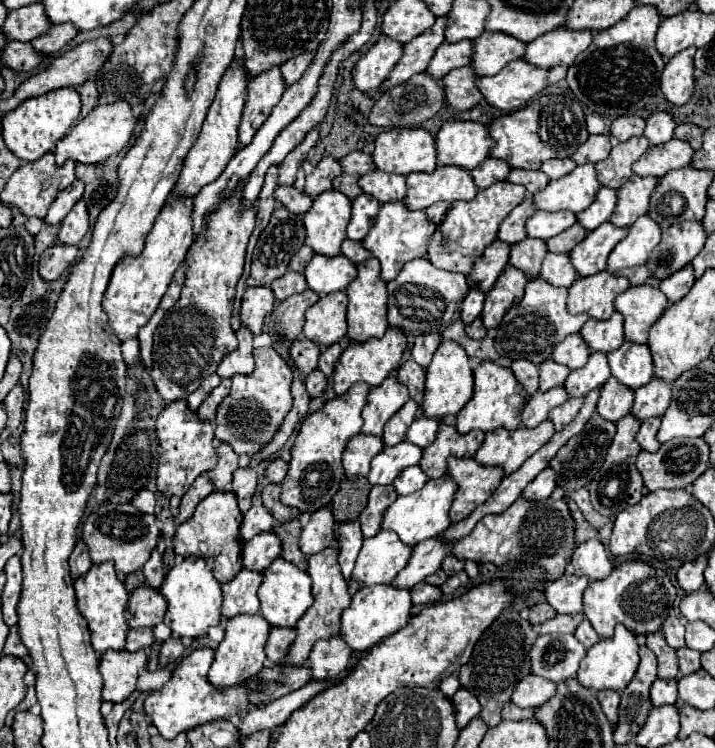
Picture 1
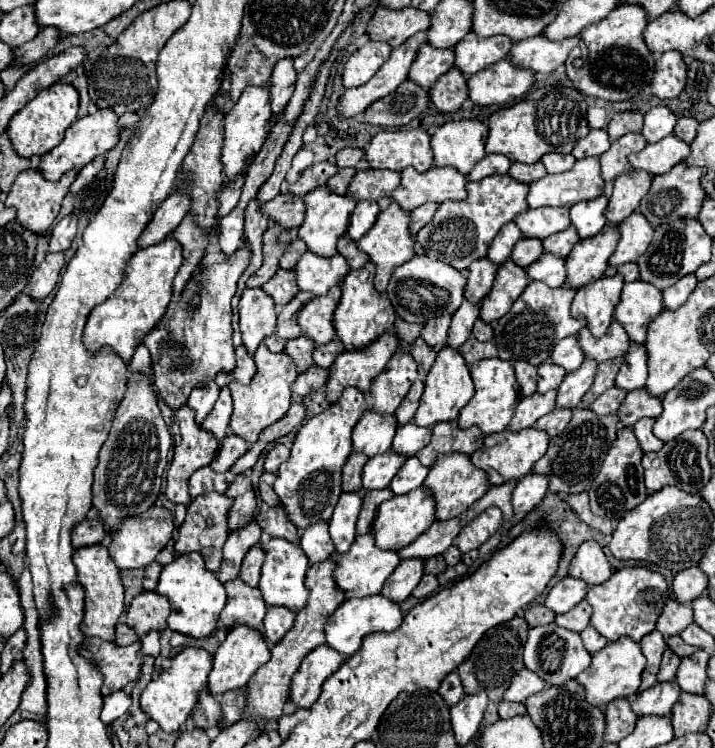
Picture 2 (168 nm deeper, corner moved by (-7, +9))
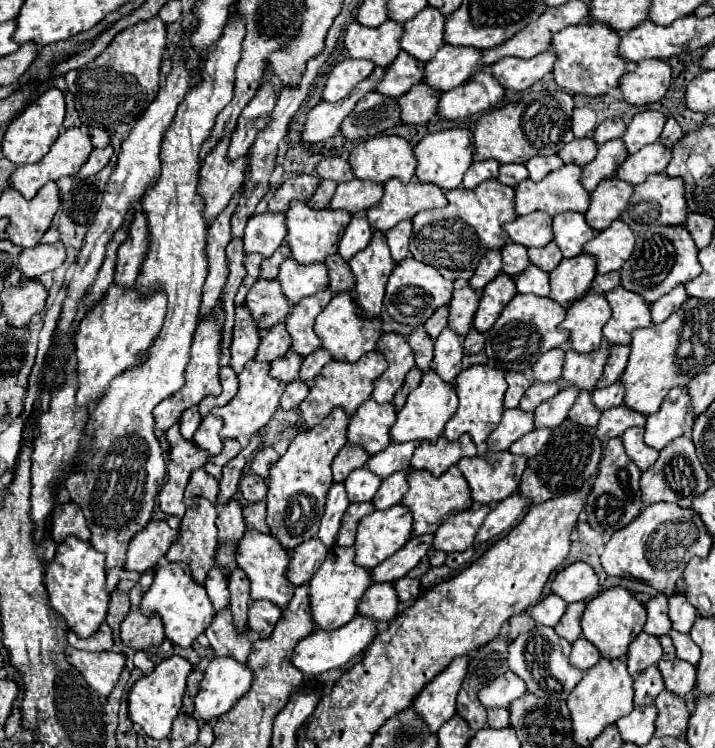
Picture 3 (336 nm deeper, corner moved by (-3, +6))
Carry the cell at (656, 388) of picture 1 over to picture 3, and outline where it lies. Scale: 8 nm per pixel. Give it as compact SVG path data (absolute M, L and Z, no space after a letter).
M617 405L617 407L611 407L611 409L603 411L603 415L599 419L599 425L597 425L597 435L605 443L613 437L623 435L633 425L643 427L645 421L647 421L647 417L643 417L639 411L633 411L627 405Z

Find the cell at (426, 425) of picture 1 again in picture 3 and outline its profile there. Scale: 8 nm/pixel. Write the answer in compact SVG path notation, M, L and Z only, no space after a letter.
M391 443L385 451L379 451L377 455L373 455L367 467L371 467L371 471L375 471L379 477L385 479L395 471L409 469L415 447L417 443Z

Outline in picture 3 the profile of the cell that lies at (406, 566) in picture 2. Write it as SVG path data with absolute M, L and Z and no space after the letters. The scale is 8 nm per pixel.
M393 581L373 583L371 591L367 591L367 595L363 595L359 603L359 613L373 617L375 621L389 621L395 617L397 605L399 605L399 597Z

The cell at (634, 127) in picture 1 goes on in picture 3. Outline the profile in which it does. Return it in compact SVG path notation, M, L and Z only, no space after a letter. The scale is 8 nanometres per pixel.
M619 117L605 119L595 131L595 139L597 139L597 143L605 143L609 139L617 139L617 137L625 135L625 131L627 131L627 125L623 123L623 119L619 119Z

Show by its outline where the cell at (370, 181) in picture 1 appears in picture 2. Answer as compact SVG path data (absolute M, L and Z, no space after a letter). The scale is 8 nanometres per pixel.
M367 170L367 172L357 172L349 184L347 196L353 200L379 200L379 198L389 198L391 192L399 186L401 176L387 170L387 172L377 172L377 170Z

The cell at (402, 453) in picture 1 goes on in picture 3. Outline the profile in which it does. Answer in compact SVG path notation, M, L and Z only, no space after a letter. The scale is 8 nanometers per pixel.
M367 465L361 469L351 471L351 475L345 481L347 487L347 497L351 503L361 503L361 501L371 501L373 495L377 493L381 485L381 477L375 475Z

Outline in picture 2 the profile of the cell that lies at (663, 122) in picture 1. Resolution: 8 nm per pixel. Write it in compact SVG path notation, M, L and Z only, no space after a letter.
M655 106L645 114L645 124L641 134L647 142L659 142L661 138L673 134L675 122L677 118L667 106Z

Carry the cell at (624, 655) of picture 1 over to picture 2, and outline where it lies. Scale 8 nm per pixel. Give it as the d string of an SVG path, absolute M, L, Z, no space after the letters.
M623 638L617 642L609 642L603 650L593 654L591 666L577 676L577 682L585 688L585 700L595 708L605 708L611 700L631 698L637 694L641 684L641 672L645 668L645 656L637 642Z

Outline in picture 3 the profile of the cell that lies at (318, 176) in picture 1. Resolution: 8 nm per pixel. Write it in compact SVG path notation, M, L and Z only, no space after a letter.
M305 173L287 179L277 191L273 191L273 195L269 199L269 211L285 213L293 199L309 201L313 197L313 193L317 191L319 183L321 183L321 177L305 175Z

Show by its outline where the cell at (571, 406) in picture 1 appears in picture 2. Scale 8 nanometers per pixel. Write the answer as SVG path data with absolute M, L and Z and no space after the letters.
M561 408L561 410L553 410L553 412L545 414L543 418L539 418L533 424L533 428L535 430L547 430L549 438L553 438L553 436L557 436L559 432L565 430L565 426L569 424L569 420L571 420L571 410Z

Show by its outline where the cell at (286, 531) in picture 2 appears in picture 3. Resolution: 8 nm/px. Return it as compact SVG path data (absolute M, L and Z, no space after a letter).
M259 501L255 505L247 505L243 509L243 517L245 517L245 523L247 527L253 527L261 533L269 533L269 527L267 527L267 511L265 511L265 501Z

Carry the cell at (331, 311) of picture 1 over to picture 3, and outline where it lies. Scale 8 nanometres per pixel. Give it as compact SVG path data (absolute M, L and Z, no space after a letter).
M327 287L319 295L311 295L311 297L299 301L295 305L295 309L287 315L285 325L287 325L287 331L293 339L291 349L295 353L299 353L301 357L315 353L321 347L321 339L313 329L313 321L325 309L325 305L331 301L331 297L333 297L333 293Z

